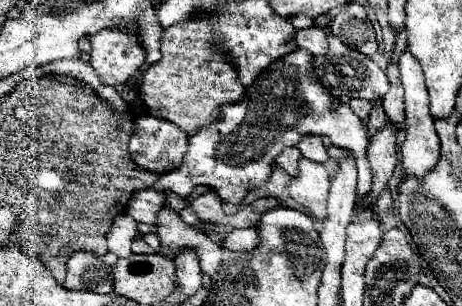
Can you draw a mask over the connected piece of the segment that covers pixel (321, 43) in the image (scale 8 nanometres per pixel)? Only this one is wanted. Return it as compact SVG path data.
M309 27L295 33L295 41L299 47L307 49L313 55L327 55L327 29L325 27Z

